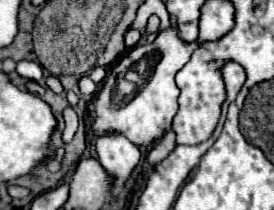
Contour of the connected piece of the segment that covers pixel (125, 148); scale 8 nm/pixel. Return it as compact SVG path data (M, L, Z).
M106 132L96 138L96 152L100 164L116 176L114 192L120 192L130 172L136 168L140 160L140 150L120 132Z

